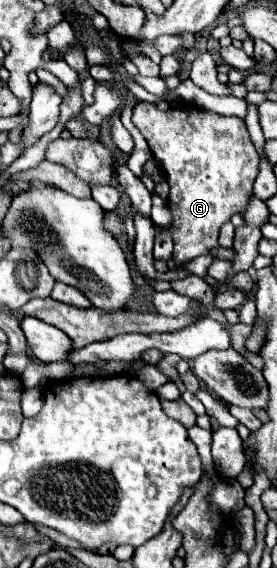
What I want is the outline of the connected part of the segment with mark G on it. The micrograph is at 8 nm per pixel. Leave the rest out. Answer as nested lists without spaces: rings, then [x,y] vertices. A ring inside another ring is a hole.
[[[142,102],[142,104],[136,104],[132,122],[146,138],[154,158],[166,162],[166,180],[170,184],[168,206],[170,206],[174,222],[170,226],[158,226],[158,232],[168,234],[174,240],[174,262],[186,264],[200,254],[210,254],[214,248],[218,248],[220,226],[228,222],[232,214],[242,212],[242,208],[246,206],[246,196],[250,196],[252,184],[258,174],[260,158],[254,150],[254,144],[250,140],[244,120],[220,116],[216,112],[196,108],[196,106],[190,106],[190,110],[170,108],[162,112],[154,104]]]

